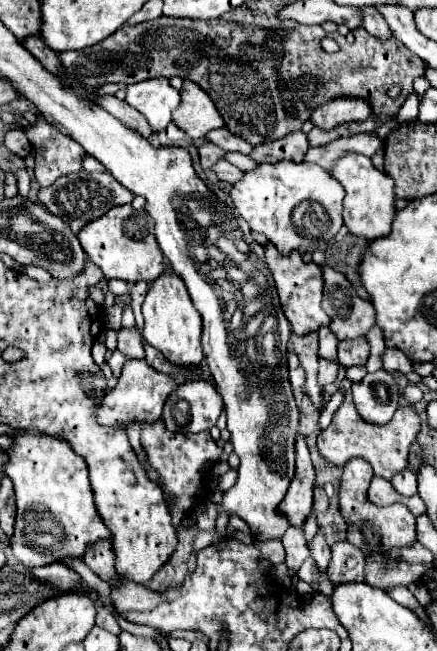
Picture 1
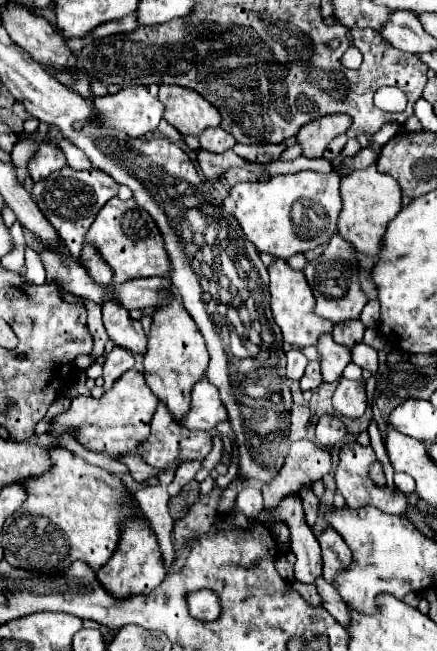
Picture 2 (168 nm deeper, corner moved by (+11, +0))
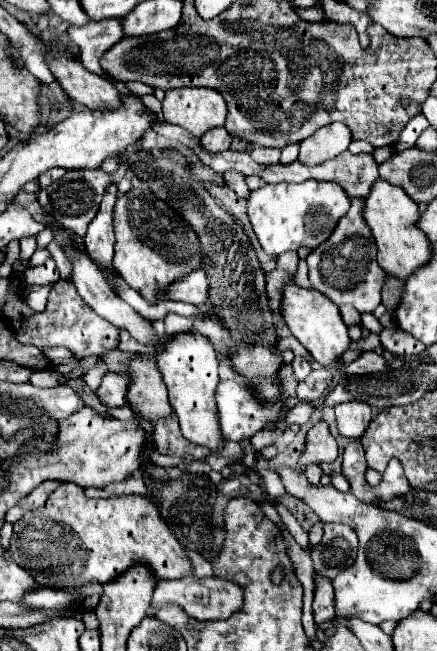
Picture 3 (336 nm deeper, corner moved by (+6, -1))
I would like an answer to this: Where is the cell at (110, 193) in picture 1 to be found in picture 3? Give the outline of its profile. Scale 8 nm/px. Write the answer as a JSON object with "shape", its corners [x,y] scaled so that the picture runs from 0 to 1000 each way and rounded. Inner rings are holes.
{"shape":[[[217,258],[217,261],[153,261],[153,267],[144,273],[126,276],[117,286],[94,292],[85,307],[89,307],[94,320],[130,338],[130,344],[149,347],[162,359],[195,363],[204,338],[213,338],[213,332],[222,329],[222,320],[231,313],[231,301],[240,298],[240,283],[249,283],[249,276],[259,276],[259,270],[236,264],[231,258]]]}

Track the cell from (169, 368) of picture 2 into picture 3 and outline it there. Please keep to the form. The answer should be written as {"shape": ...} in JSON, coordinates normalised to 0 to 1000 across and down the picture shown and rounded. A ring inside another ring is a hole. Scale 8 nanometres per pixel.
{"shape":[[[405,513],[400,522],[382,525],[378,541],[359,544],[359,559],[368,565],[373,587],[382,590],[387,618],[400,630],[419,670],[432,679],[469,685],[483,694],[501,697],[515,682],[492,624],[492,596],[501,590],[501,550],[478,522],[460,513]]]}

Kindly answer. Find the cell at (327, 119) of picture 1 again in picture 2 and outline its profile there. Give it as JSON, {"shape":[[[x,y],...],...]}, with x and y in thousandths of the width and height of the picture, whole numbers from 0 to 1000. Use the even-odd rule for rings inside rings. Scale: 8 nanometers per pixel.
{"shape":[[[787,174],[769,177],[741,177],[696,195],[686,195],[677,214],[691,223],[700,241],[732,241],[746,232],[746,223],[778,204],[792,204],[792,198],[805,192],[805,180]]]}

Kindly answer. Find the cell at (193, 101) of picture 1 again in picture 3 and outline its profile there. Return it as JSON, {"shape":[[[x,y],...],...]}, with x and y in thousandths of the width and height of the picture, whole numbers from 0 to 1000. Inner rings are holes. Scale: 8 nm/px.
{"shape":[[[492,135],[382,138],[373,178],[387,190],[405,190],[446,212],[460,212],[474,200],[515,190],[519,160]]]}

